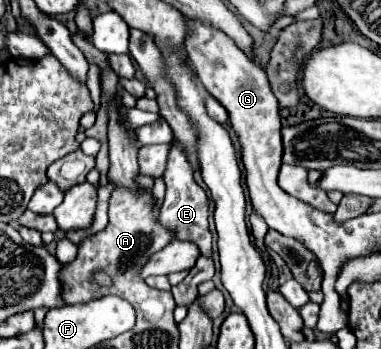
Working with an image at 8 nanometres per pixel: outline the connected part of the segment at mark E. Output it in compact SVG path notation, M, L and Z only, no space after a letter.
M177 141L171 143L163 181L167 185L167 193L165 193L159 221L175 233L175 239L193 241L199 247L201 255L211 255L211 231L209 231L209 223L207 223L209 199L207 199L207 193L195 183L193 169L191 169L191 165L189 165L189 161L187 161L187 157Z

